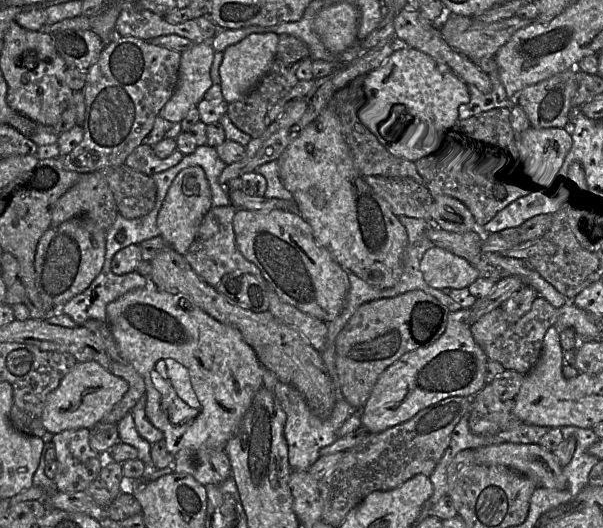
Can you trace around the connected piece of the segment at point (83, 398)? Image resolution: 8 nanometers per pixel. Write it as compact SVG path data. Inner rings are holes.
M95 361L77 362L60 381L59 386L46 399L42 424L55 435L71 429L91 429L107 416L128 391L128 382Z

